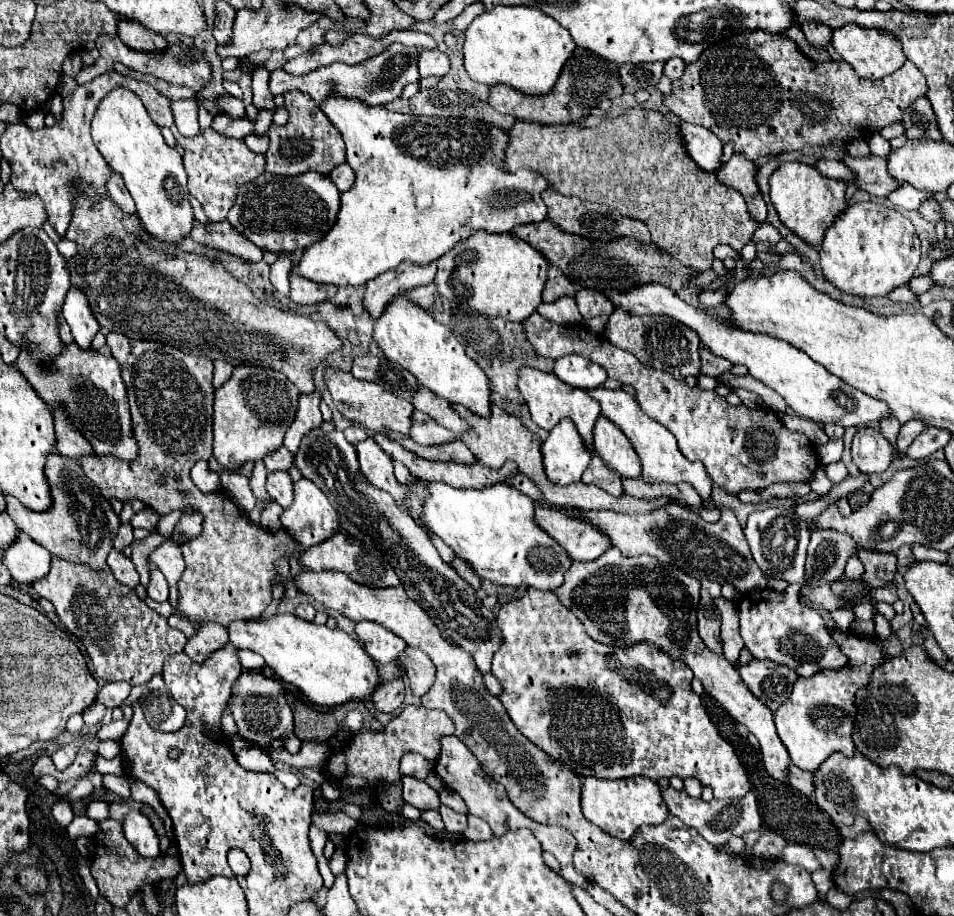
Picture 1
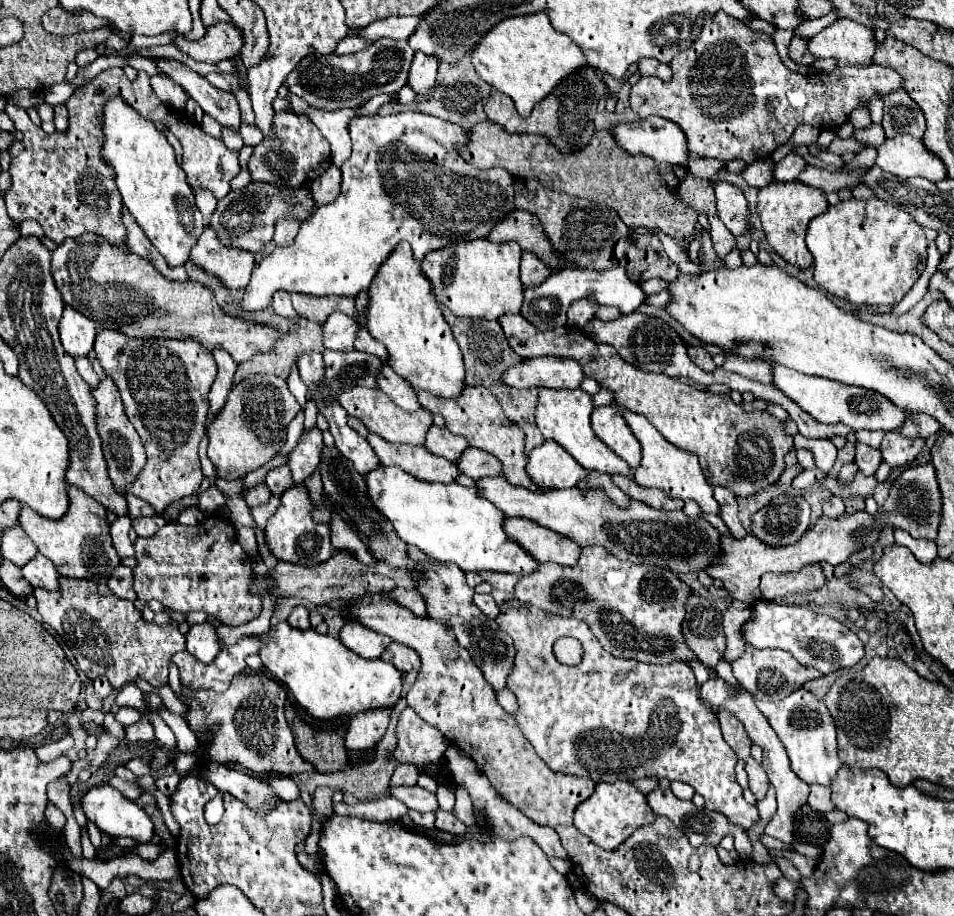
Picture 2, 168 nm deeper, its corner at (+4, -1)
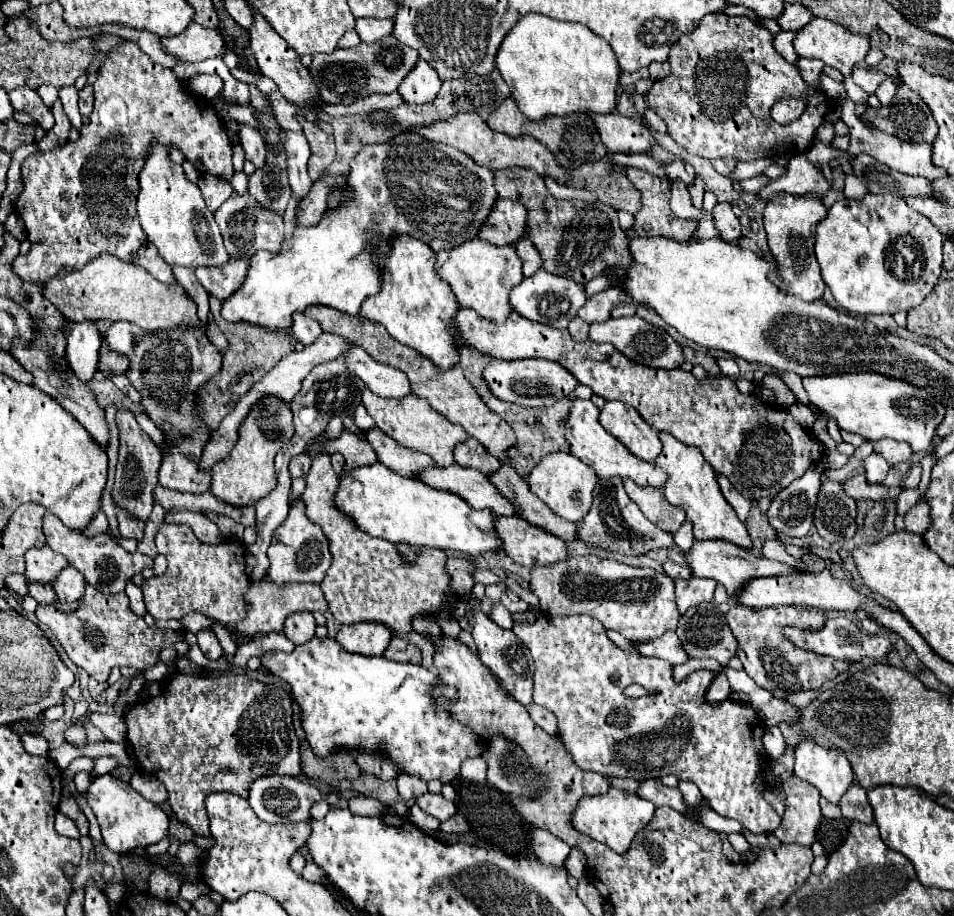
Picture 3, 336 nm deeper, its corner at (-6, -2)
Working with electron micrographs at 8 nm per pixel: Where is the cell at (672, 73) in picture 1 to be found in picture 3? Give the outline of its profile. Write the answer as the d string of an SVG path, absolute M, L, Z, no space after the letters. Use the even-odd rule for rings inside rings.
M664 60L664 62L652 62L648 68L650 68L650 78L652 78L654 82L670 74L670 66L668 66L668 60Z

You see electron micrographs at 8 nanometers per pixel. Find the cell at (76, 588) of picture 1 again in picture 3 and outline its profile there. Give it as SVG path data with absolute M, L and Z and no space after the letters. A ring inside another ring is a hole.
M86 583L84 596L80 599L80 608L74 612L62 612L60 604L38 606L38 620L52 630L66 656L80 668L84 668L98 682L106 682L114 666L132 666L136 670L148 670L158 660L158 650L162 646L174 646L182 640L180 632L150 628L144 618L138 618L128 608L125 592L104 594Z

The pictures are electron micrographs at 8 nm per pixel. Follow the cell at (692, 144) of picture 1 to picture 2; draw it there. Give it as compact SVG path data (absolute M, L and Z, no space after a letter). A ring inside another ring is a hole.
M648 117L642 121L634 123L620 123L618 127L612 129L616 143L624 147L628 153L644 153L650 155L654 161L668 163L668 165L688 165L690 161L690 151L686 149L686 135L678 125L664 121L662 117Z

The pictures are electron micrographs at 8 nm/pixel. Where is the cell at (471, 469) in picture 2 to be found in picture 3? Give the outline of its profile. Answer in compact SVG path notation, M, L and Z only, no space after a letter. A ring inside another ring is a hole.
M502 464L500 470L490 476L490 482L498 488L498 492L506 500L512 502L512 506L520 518L562 538L564 542L574 542L578 538L578 526L552 514L552 510L548 510L548 506L544 506L544 502L540 502L540 498L536 498L530 492L528 484L522 478L518 478L514 468Z

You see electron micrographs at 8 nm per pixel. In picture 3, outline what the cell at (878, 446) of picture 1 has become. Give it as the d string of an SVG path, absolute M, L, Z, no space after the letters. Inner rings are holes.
M870 454L864 460L864 468L866 468L866 478L870 482L882 482L890 470L888 462L884 458L880 458L880 454Z

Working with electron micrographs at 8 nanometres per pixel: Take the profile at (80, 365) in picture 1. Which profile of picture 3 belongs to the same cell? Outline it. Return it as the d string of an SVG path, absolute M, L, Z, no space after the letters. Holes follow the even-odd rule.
M120 410L116 414L116 422L120 428L120 456L118 456L116 476L114 476L114 486L112 486L112 502L116 508L122 508L134 518L146 522L154 506L152 494L158 484L158 468L162 462L162 454L158 446L152 442L152 438L138 426L132 414L128 414L126 410Z

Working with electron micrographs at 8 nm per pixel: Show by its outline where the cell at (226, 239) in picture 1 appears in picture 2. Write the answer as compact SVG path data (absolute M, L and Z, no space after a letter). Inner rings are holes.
M206 225L202 237L198 237L190 259L222 279L228 289L244 289L250 281L250 273L254 271L254 255L244 249L222 247L210 225Z

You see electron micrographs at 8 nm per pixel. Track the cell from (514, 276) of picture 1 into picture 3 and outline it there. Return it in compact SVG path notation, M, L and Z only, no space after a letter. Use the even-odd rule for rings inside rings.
M474 238L472 242L464 242L452 250L440 250L436 258L436 274L450 284L462 308L472 308L478 316L492 322L504 322L508 318L508 294L524 278L522 262L512 246L492 246L486 240Z

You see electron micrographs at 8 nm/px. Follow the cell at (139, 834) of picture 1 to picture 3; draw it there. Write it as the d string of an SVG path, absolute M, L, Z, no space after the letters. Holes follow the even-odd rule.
M110 774L96 776L94 782L88 786L86 796L100 822L104 844L116 854L124 854L134 848L146 848L168 836L168 814L120 778L114 778Z

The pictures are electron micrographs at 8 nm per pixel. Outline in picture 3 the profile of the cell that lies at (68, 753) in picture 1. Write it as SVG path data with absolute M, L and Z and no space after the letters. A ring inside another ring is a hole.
M24 732L24 734L20 734L20 740L22 740L22 746L28 754L34 754L34 756L46 756L48 754L48 742L40 734Z

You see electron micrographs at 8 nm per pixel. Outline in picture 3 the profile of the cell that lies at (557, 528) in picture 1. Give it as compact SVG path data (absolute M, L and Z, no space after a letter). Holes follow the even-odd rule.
M500 516L494 520L500 534L504 554L524 568L550 566L556 560L568 558L566 542L554 538L546 530L532 526L518 516Z

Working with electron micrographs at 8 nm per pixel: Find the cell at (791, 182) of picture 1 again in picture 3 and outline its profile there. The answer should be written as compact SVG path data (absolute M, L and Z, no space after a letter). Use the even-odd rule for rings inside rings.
M778 194L778 198L768 202L764 210L764 230L776 266L776 272L770 272L768 278L772 278L772 282L776 282L776 286L780 286L780 290L784 290L786 294L800 296L802 300L808 302L820 300L826 288L820 274L820 264L812 254L814 232L824 216L826 216L826 206L822 206L816 194L808 194L808 196Z

